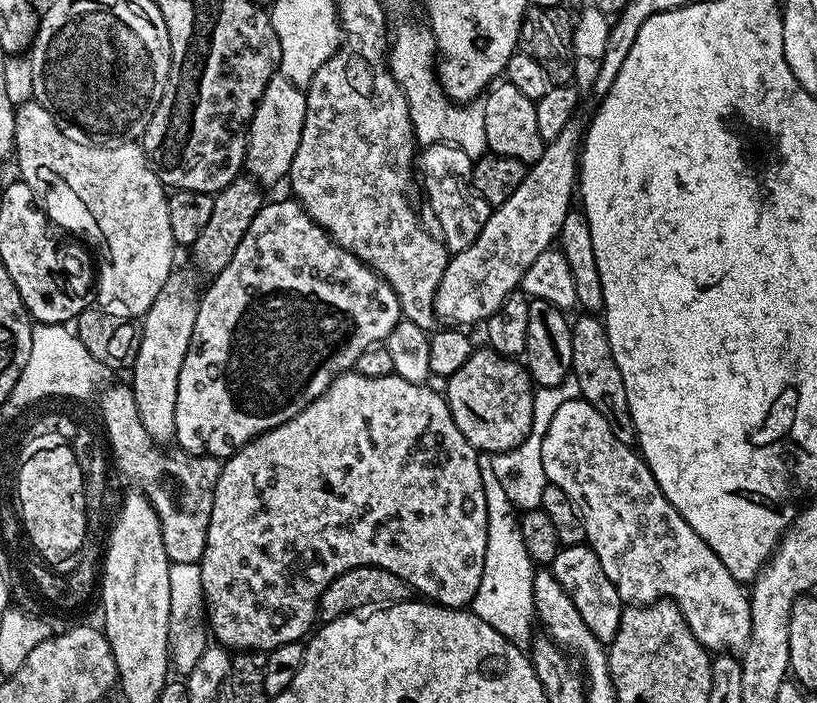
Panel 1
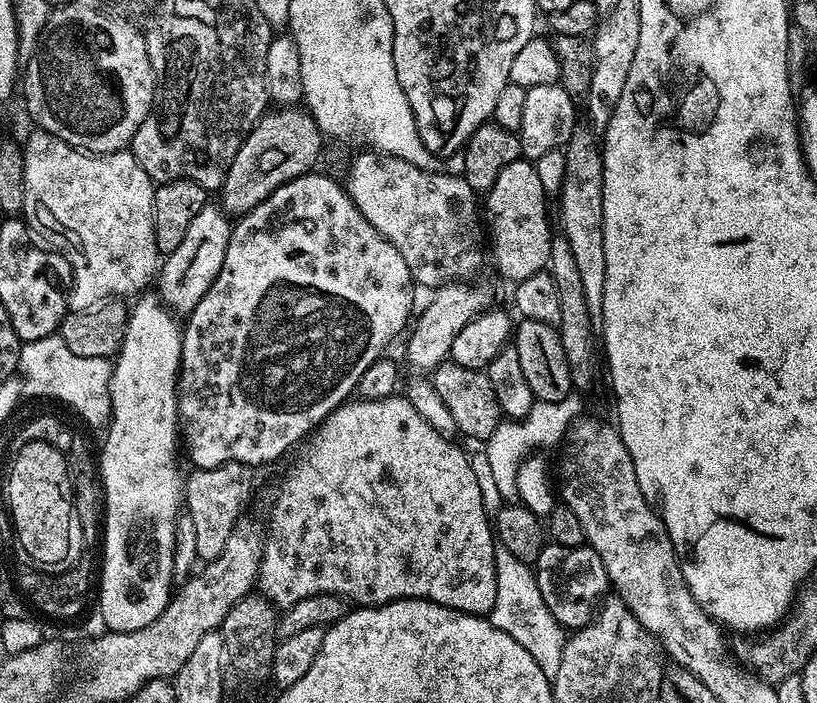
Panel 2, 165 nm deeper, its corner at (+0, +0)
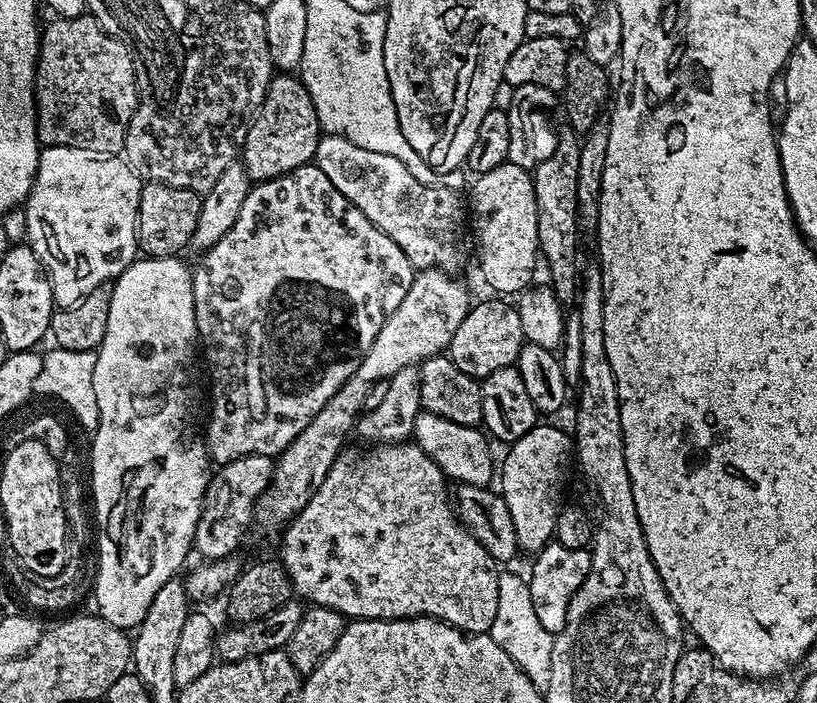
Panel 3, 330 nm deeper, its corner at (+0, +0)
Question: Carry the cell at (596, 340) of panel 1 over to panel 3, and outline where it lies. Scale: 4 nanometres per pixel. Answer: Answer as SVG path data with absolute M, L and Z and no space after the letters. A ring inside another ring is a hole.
M571 130L561 131L560 141L554 150L554 154L550 154L550 158L546 158L546 162L542 162L532 172L534 182L534 197L537 202L537 218L538 218L538 244L539 255L542 257L543 263L548 263L548 276L550 286L554 290L554 294L559 298L560 303L564 306L570 305L572 300L575 301L578 296L578 264L576 268L576 243L579 242L579 232L582 232L582 221L578 216L578 158L580 157L580 140L577 133Z

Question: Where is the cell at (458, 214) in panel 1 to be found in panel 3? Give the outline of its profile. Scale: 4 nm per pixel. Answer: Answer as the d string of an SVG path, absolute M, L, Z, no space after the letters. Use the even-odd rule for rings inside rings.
M321 135L314 163L386 238L398 242L398 250L406 254L413 269L441 268L449 274L459 273L464 264L460 235L466 232L466 208L453 189L418 182L398 158L362 150L344 136Z

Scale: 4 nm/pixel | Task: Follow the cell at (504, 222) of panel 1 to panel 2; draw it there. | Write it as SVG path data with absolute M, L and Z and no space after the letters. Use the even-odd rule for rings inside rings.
M466 282L444 284L443 287L435 289L433 296L434 299L423 310L420 318L417 317L416 330L411 334L406 348L409 360L426 372L434 370L437 365L447 359L459 330L462 330L467 322L472 321L493 305L491 304L492 296L488 289L478 284L468 286Z

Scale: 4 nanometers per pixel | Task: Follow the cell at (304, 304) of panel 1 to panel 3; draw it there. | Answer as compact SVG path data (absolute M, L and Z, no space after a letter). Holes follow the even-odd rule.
M315 163L303 164L292 172L282 174L273 180L261 180L249 187L246 202L242 202L242 210L238 210L238 218L234 226L214 242L214 246L199 257L200 265L192 272L192 293L196 307L196 335L199 343L204 343L204 360L208 363L208 380L212 383L212 413L208 416L208 429L203 429L202 439L209 457L217 465L223 466L243 456L280 455L306 430L306 426L338 394L338 390L358 370L360 359L374 346L374 338L378 338L378 330L386 322L386 318L394 310L398 310L398 302L406 298L406 290L410 290L414 269L412 263L398 250L398 242L386 238L326 174L316 167Z

